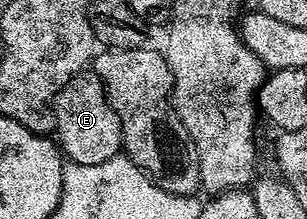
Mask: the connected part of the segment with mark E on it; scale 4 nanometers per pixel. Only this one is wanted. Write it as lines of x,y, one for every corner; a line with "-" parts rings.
73,75
72,80
56,94
54,135
58,140
59,150
78,165
100,165
102,161
110,161
110,157
121,154
124,141
122,125
97,75

